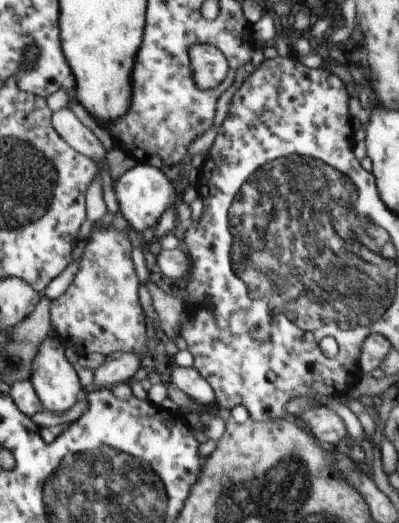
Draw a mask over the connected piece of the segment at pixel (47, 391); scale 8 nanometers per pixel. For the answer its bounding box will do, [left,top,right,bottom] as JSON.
[29,332,81,413]

